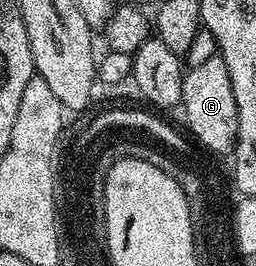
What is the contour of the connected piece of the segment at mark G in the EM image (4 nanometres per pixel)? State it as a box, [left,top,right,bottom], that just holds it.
[182,54,238,153]

